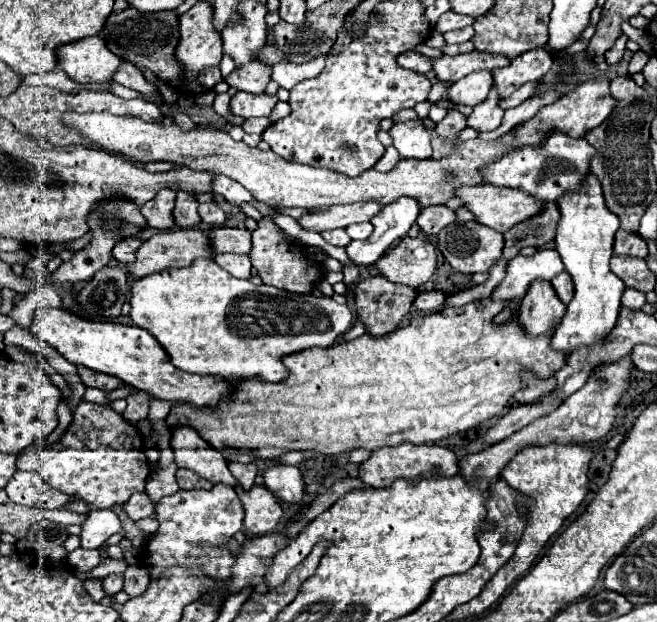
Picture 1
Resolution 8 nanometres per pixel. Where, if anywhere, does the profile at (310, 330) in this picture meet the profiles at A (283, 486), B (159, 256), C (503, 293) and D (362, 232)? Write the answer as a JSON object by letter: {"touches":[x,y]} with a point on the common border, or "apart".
{"A":"apart","B":{"touches":[174,268]},"C":"apart","D":"apart"}

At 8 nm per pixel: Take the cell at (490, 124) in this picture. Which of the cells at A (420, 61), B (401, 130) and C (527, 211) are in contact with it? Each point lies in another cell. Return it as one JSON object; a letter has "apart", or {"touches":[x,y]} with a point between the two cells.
{"A":"apart","B":"apart","C":"apart"}

